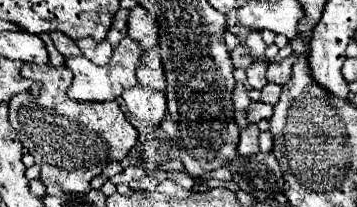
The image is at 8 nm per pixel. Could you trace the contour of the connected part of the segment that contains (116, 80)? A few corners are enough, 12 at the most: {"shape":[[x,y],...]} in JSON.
{"shape":[[128,36],[104,68],[66,60],[74,80],[68,98],[116,100],[138,84],[144,48]]}

